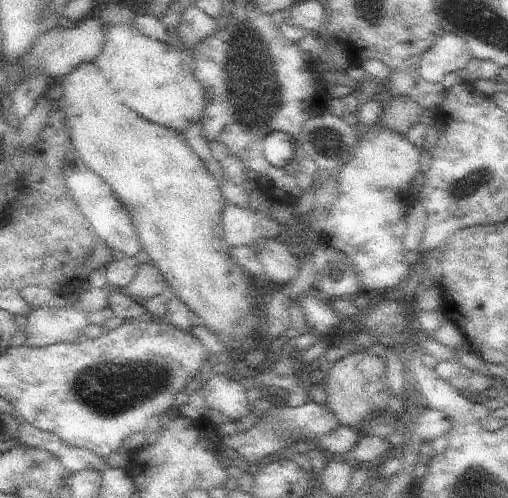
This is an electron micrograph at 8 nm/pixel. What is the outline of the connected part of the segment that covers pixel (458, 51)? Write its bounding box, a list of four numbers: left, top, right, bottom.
[419,32,472,84]

